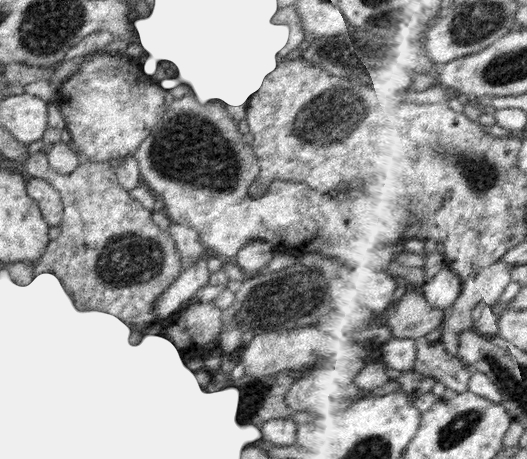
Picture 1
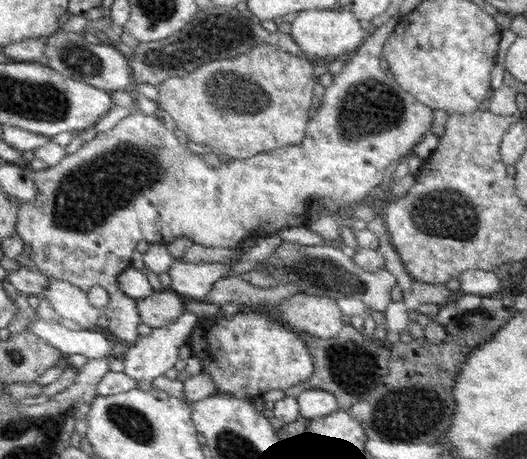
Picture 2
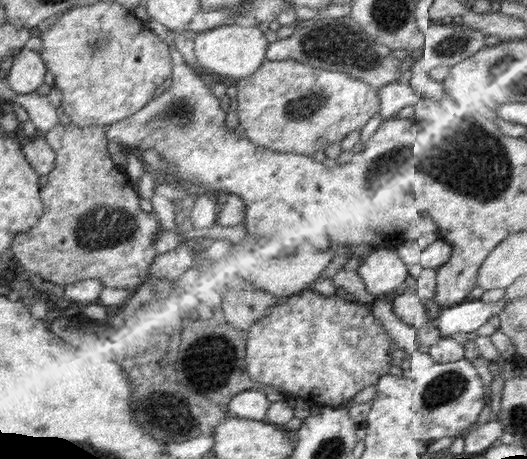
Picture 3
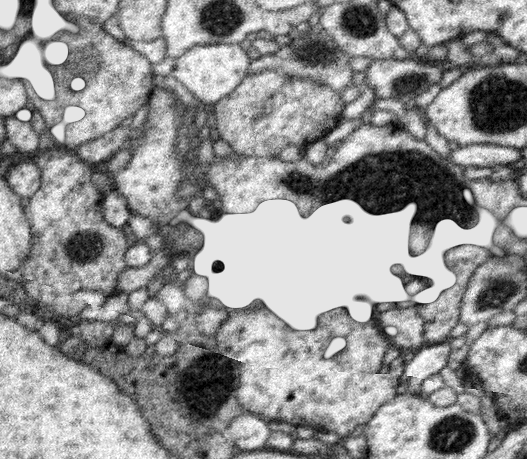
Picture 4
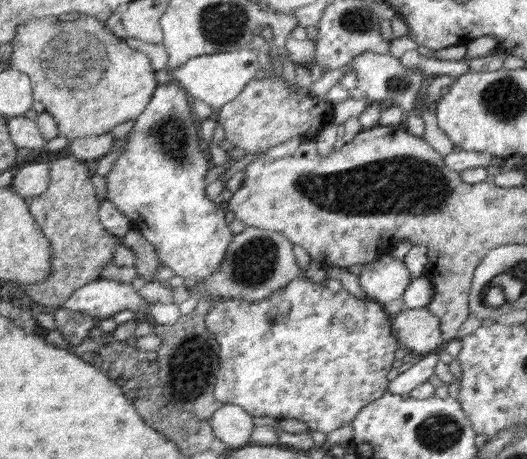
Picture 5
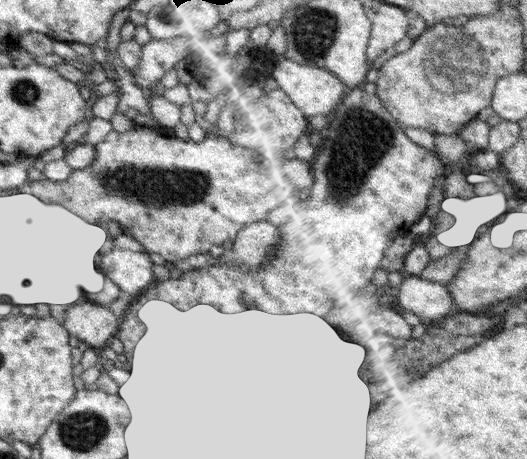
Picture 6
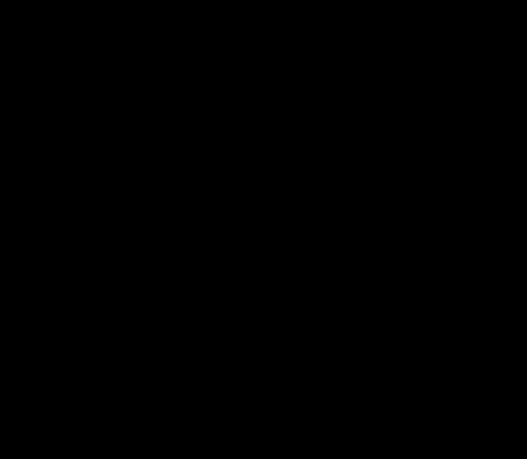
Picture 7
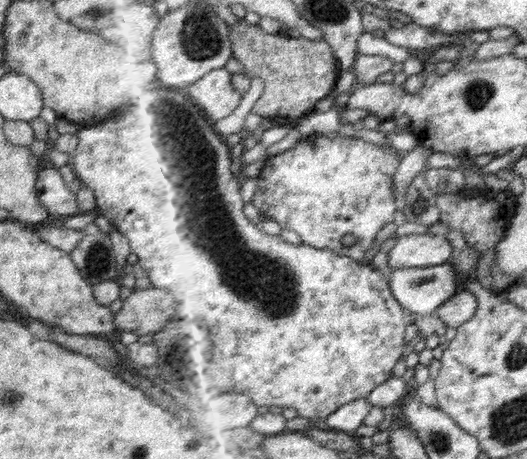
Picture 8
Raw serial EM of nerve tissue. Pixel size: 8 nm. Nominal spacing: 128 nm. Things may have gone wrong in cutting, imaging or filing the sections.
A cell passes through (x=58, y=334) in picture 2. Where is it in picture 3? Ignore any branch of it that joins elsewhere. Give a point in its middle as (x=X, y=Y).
(x=468, y=317)

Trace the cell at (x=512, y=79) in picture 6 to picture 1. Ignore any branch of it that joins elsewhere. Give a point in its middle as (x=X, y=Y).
(x=28, y=117)

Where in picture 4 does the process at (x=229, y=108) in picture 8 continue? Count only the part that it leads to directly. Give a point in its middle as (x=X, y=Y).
(x=210, y=72)

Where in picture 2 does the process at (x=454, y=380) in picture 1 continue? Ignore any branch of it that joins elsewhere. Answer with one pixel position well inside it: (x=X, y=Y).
(x=150, y=357)

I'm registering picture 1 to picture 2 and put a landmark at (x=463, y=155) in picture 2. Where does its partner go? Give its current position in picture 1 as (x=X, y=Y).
(x=103, y=205)

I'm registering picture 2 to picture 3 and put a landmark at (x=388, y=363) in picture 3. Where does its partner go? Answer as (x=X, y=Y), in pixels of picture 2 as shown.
(x=178, y=364)

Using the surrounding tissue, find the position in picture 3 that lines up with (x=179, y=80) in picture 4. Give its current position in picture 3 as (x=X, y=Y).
(x=202, y=64)

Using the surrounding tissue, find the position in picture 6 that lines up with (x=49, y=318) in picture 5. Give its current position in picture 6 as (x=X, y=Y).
(x=480, y=323)

